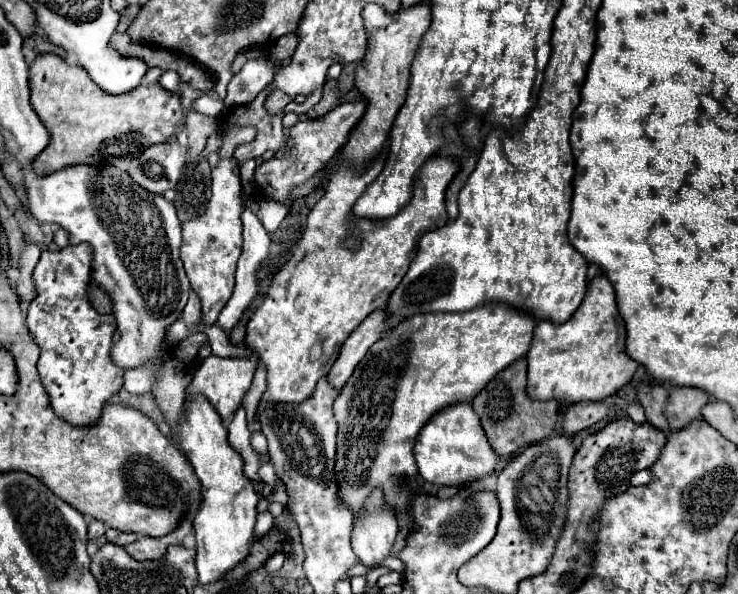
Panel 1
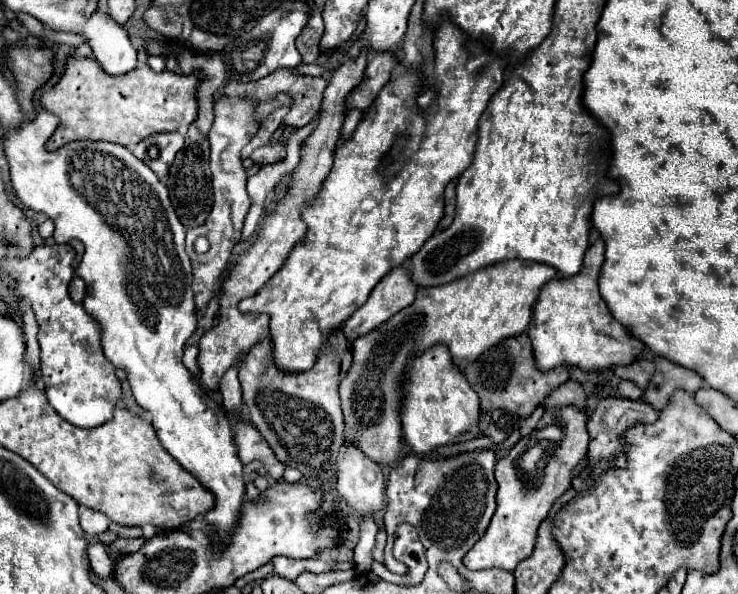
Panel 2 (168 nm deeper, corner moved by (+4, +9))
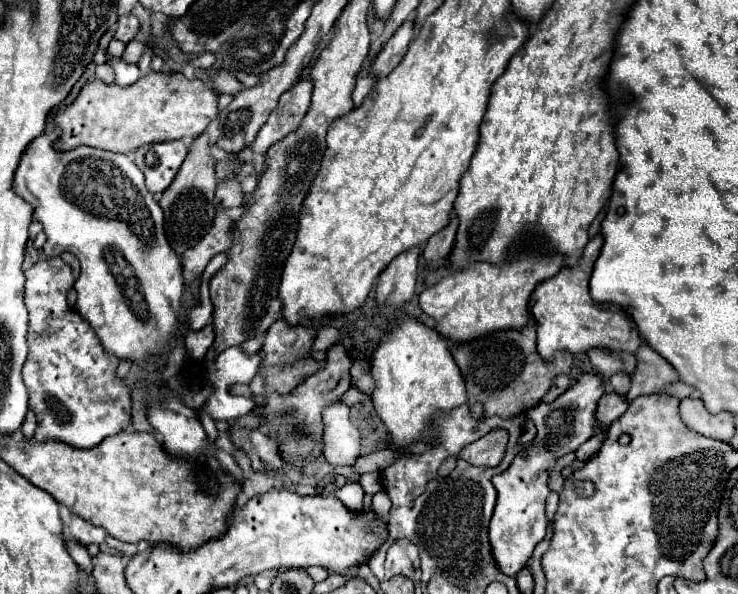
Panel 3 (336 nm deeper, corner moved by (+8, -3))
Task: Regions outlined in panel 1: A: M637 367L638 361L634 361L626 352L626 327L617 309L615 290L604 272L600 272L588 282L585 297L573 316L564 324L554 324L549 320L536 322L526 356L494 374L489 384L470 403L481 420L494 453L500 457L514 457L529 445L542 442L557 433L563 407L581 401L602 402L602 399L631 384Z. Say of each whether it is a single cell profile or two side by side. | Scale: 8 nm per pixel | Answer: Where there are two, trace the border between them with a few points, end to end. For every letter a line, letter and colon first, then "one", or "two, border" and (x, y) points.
A: two, border (526, 356), (526, 392), (534, 399), (557, 399), (563, 406)

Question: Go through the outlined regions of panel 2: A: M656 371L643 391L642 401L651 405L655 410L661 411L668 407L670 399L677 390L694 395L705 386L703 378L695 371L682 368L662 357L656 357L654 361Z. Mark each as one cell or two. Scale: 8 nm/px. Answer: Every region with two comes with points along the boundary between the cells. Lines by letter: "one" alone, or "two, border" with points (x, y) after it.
A: one

